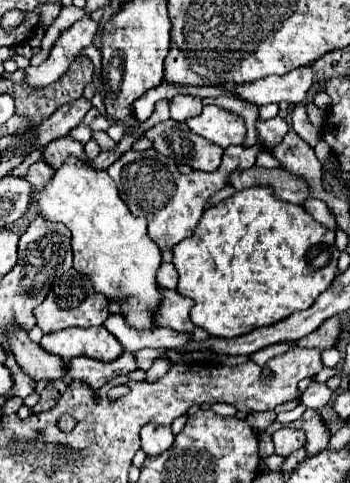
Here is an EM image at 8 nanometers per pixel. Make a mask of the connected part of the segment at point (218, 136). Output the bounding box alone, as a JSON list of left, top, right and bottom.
[186,105,246,149]

